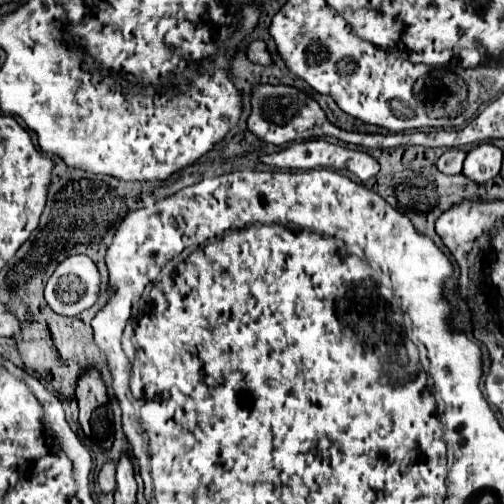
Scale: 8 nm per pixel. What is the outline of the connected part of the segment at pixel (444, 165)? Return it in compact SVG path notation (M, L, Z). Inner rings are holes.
M446 150L440 158L438 158L438 162L436 162L436 166L440 168L440 172L444 172L444 174L460 174L462 172L462 164L464 164L464 158L466 158L466 152L464 150Z

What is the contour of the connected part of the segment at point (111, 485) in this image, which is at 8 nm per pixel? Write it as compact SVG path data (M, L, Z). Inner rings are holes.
M106 462L98 474L98 486L102 492L112 492L116 488L116 462Z

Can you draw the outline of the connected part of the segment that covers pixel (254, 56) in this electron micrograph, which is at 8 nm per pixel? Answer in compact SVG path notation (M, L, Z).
M252 42L248 46L248 58L252 62L258 62L258 64L268 64L270 62L270 54L266 52L266 44L264 42Z

